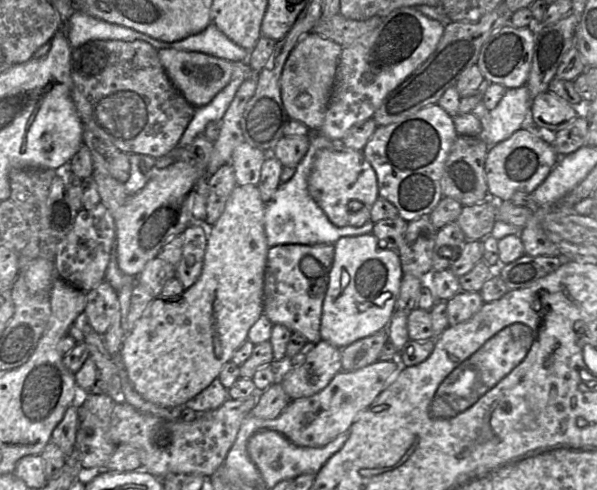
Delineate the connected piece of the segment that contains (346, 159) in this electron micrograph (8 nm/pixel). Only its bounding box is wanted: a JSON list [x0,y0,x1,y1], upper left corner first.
[308,143,379,227]

